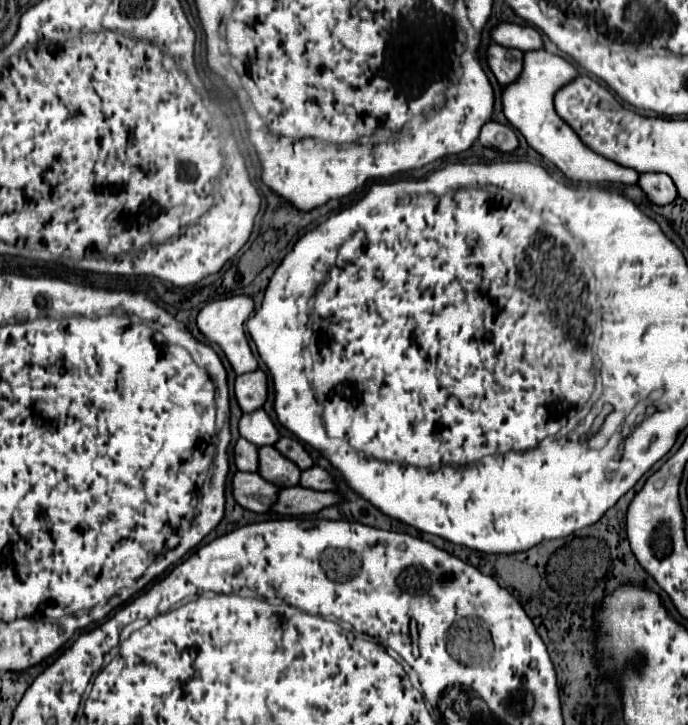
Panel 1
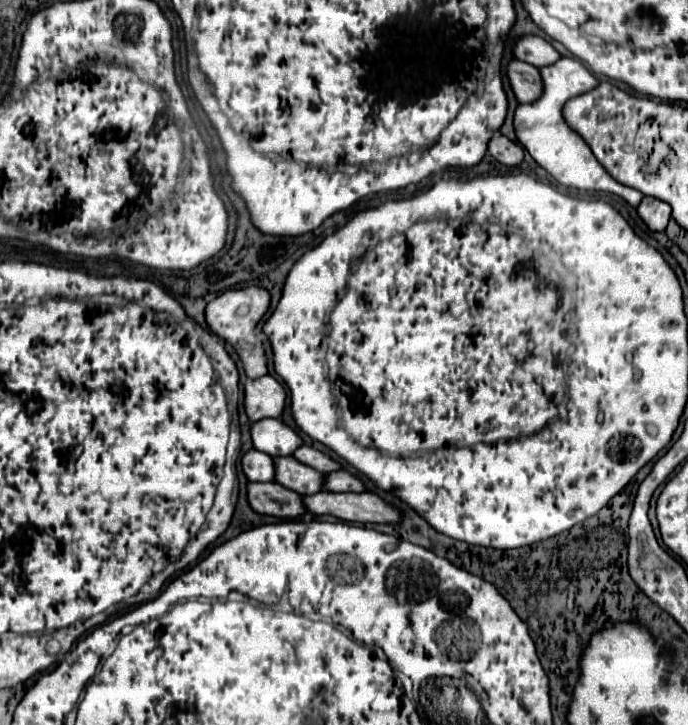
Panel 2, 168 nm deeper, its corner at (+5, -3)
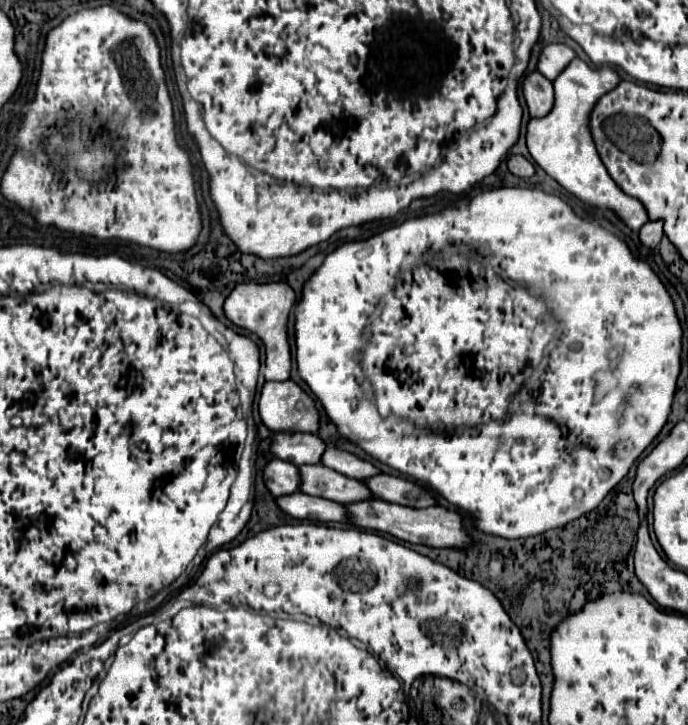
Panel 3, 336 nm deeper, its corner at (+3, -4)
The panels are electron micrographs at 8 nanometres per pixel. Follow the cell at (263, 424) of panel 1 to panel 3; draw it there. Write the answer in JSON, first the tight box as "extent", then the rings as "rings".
{"extent":[271,432,325,466],"rings":[[[273,432],[271,454],[291,462],[295,466],[301,464],[317,464],[319,456],[325,452],[325,442],[309,432]]]}

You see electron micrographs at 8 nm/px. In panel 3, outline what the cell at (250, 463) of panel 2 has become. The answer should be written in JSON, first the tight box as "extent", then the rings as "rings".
{"extent":[263,458,299,496],"rings":[[[273,458],[263,468],[263,482],[273,496],[293,494],[299,488],[297,466],[291,462],[283,462],[279,458]]]}

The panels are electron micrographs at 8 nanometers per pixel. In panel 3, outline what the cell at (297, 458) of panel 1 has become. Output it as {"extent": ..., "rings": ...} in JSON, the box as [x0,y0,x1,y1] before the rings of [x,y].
{"extent":[321,448,379,480],"rings":[[[327,448],[321,456],[321,464],[339,472],[339,474],[343,474],[343,476],[357,478],[357,480],[379,474],[379,470],[371,462],[363,462],[357,456],[353,456],[349,452],[343,452],[339,448]]]}

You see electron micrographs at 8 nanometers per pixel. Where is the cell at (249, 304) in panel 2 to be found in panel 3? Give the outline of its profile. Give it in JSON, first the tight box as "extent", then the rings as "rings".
{"extent":[223,282,295,380],"rings":[[[271,282],[271,284],[237,284],[231,294],[227,296],[223,304],[225,316],[237,326],[251,334],[255,334],[263,346],[265,346],[265,364],[261,366],[261,372],[265,380],[287,380],[291,372],[291,352],[287,342],[287,320],[291,306],[295,302],[295,292],[291,286],[283,282]]]}

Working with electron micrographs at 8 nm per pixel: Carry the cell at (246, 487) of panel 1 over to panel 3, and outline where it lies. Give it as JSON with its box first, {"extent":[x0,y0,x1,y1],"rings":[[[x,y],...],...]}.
{"extent":[275,492,347,522],"rings":[[[293,492],[293,494],[285,494],[275,498],[277,506],[299,520],[313,520],[313,522],[329,522],[329,520],[337,520],[337,522],[347,522],[345,512],[343,512],[343,504],[325,500],[325,498],[317,498],[317,496],[309,496],[303,492]]]}

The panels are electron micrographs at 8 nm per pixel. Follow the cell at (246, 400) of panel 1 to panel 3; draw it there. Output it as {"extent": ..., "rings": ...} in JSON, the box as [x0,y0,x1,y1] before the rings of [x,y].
{"extent":[259,380,319,434],"rings":[[[291,380],[263,384],[259,416],[273,432],[289,430],[315,434],[319,428],[319,414],[313,400]]]}

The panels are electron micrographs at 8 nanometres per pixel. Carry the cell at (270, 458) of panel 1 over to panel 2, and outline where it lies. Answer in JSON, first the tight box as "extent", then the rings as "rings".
{"extent":[275,457,325,495],"rings":[[[275,457],[275,471],[275,481],[297,491],[299,495],[315,495],[325,483],[325,473],[317,473],[293,457]]]}

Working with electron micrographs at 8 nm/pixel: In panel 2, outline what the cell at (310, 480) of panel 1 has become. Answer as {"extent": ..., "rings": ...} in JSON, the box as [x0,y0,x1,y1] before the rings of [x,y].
{"extent":[325,471,365,493],"rings":[[[335,471],[327,475],[325,481],[325,489],[327,491],[351,491],[351,493],[363,493],[365,491],[365,483],[349,473],[349,471]]]}

